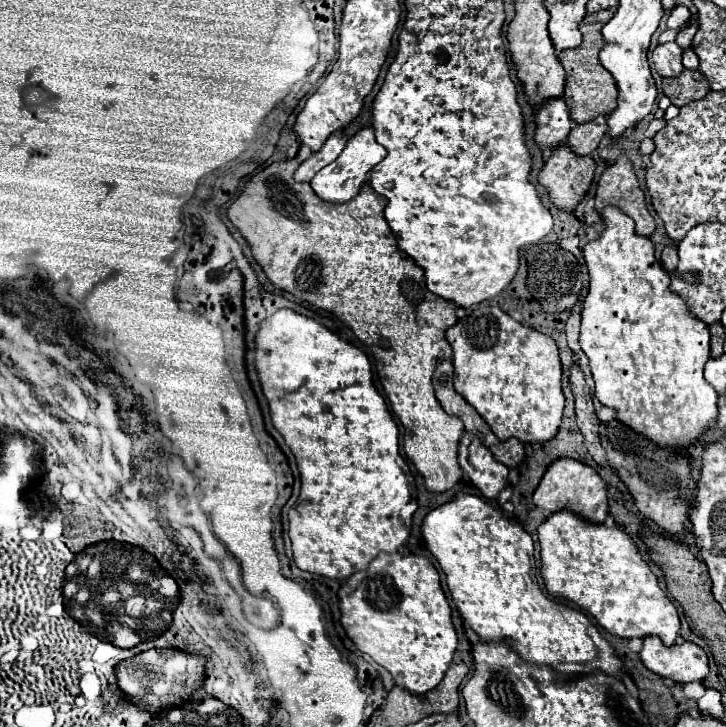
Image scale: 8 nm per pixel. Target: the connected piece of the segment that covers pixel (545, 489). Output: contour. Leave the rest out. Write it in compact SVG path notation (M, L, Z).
M558 458L546 468L534 492L534 504L548 512L556 512L560 508L572 508L580 516L588 518L590 522L596 520L604 522L608 512L608 486L592 466L574 458Z

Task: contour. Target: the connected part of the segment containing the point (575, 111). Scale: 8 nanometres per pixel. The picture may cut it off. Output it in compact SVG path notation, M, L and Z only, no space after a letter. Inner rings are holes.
M600 10L596 14L588 14L582 20L582 44L578 48L568 48L566 52L560 52L560 62L566 70L566 84L564 84L564 102L570 108L572 120L578 124L594 120L598 114L610 114L616 108L616 96L618 96L618 86L614 84L614 78L602 68L598 60L598 52L602 50L602 26L612 18L612 10Z

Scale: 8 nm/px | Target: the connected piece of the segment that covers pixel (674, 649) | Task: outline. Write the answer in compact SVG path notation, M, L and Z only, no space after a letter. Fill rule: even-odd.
M646 636L640 658L648 670L674 682L694 682L708 676L708 656L694 642L664 646L658 636Z

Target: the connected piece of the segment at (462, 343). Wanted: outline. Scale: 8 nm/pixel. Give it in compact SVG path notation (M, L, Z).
M478 306L470 316L446 330L446 340L452 346L456 390L476 408L500 440L518 438L524 444L532 444L556 436L564 414L564 394L560 352L550 336L516 322L498 306Z

